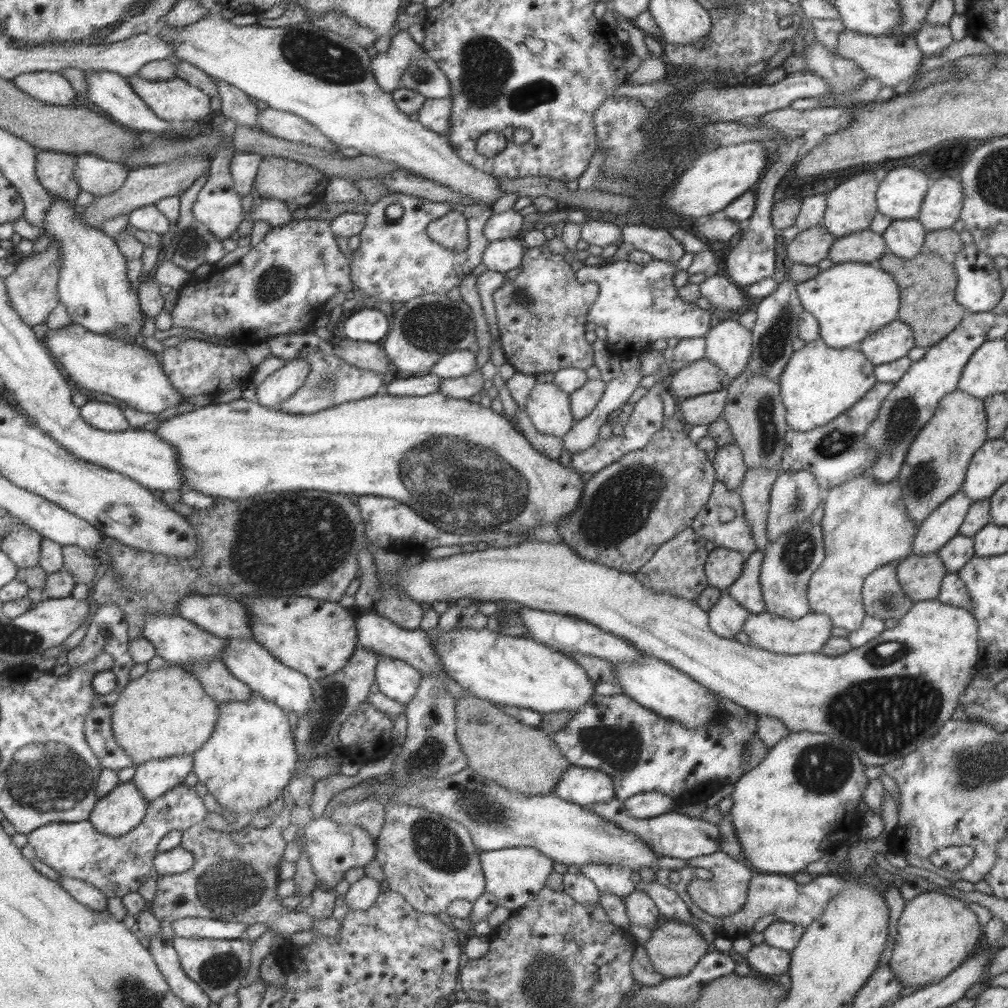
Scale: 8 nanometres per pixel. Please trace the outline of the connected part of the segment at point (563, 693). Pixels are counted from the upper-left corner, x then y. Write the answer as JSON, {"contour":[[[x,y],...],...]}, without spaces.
{"contour":[[[435,627],[426,632],[431,650],[438,658],[442,671],[464,688],[469,695],[479,697],[498,706],[516,706],[535,710],[538,713],[554,713],[568,710],[575,712],[594,693],[594,685],[587,678],[586,672],[563,652],[549,648],[529,637],[514,637],[491,632],[487,628],[453,628],[443,632]]]}

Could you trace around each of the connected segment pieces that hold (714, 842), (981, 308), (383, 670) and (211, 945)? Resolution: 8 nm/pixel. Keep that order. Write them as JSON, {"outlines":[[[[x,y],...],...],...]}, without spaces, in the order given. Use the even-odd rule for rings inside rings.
{"outlines":[[[[615,797],[605,802],[593,803],[587,806],[587,809],[603,820],[614,822],[621,830],[634,834],[659,856],[687,860],[719,851],[719,831],[716,825],[691,815],[669,811],[651,818],[633,818],[625,812],[623,801]]],[[[974,243],[963,244],[962,249],[954,254],[954,271],[956,272],[957,284],[955,287],[955,301],[964,306],[968,311],[987,312],[1001,300],[1003,288],[999,283],[997,267],[993,264],[991,257],[988,257]]],[[[380,654],[376,658],[374,675],[378,691],[402,705],[412,699],[421,676],[408,662]]],[[[174,937],[172,946],[187,978],[196,982],[211,1003],[218,1003],[226,995],[236,995],[241,979],[250,966],[250,941],[247,938],[221,940],[211,938]]]]}

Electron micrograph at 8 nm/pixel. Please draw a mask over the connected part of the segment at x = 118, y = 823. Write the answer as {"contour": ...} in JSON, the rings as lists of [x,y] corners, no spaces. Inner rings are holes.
{"contour":[[[131,779],[97,801],[90,821],[101,834],[119,838],[144,821],[148,806],[148,799]]]}

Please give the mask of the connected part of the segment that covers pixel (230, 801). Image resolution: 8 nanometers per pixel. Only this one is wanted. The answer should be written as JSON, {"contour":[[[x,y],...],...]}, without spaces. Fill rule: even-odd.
{"contour":[[[251,691],[243,701],[220,702],[215,728],[205,744],[193,756],[193,774],[205,784],[217,803],[235,816],[243,811],[254,812],[265,809],[274,801],[296,772],[297,753],[294,749],[289,715],[273,702],[262,699]]]}

